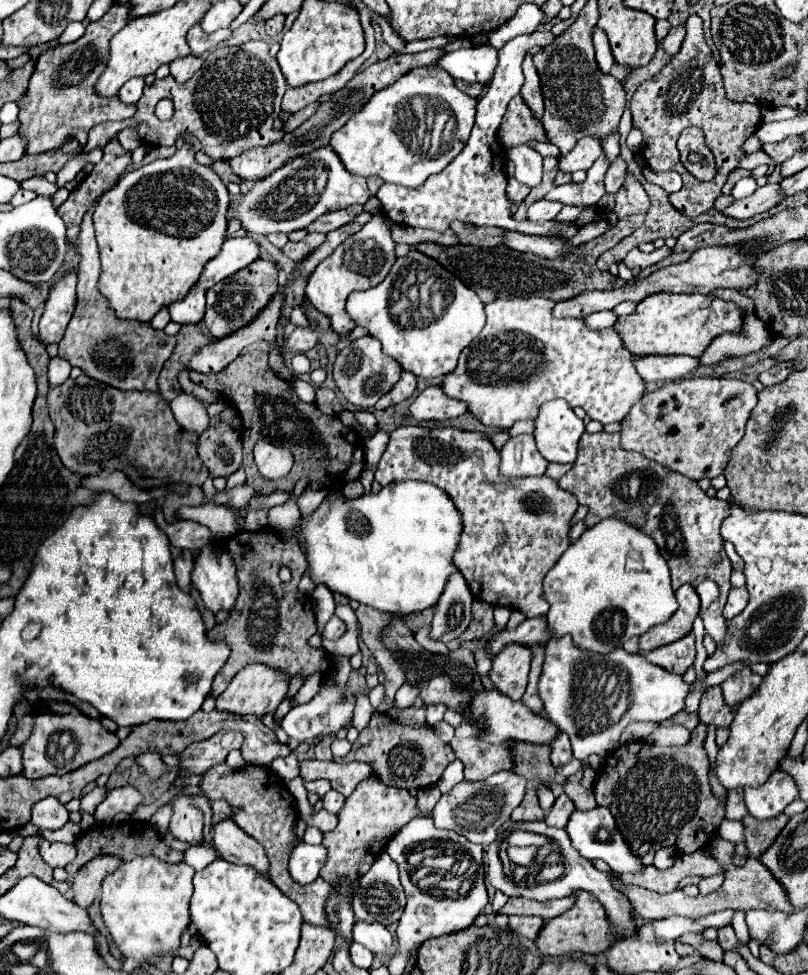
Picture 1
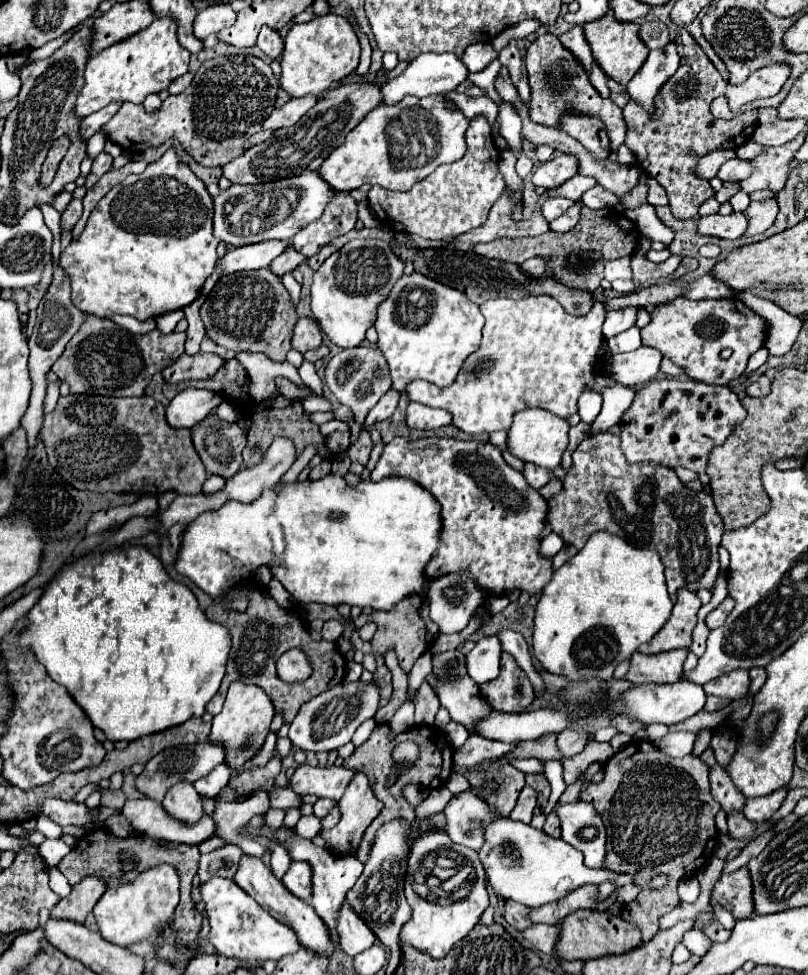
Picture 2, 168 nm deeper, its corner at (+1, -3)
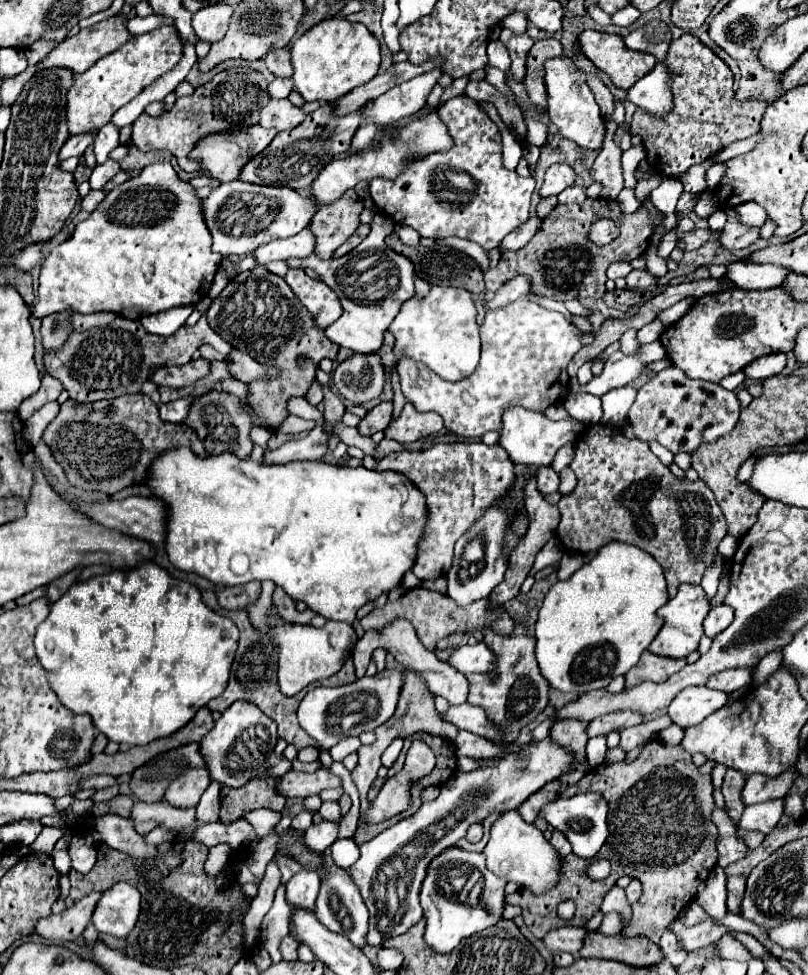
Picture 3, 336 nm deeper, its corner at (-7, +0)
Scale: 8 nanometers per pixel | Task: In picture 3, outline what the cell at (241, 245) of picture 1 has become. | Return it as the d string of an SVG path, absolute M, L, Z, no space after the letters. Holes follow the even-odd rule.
M303 229L301 233L287 237L287 239L277 239L275 243L267 243L259 249L255 249L251 255L257 263L267 265L269 261L277 259L305 259L313 253L315 239L309 229Z

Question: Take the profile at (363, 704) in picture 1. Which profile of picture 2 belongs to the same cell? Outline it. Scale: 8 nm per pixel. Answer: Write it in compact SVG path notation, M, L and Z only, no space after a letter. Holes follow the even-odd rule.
M373 718L367 720L367 722L363 722L363 724L357 728L357 732L353 734L353 740L351 740L351 742L353 742L355 746L361 746L361 744L371 736L371 732L373 732L375 726L377 726L377 722L375 722Z

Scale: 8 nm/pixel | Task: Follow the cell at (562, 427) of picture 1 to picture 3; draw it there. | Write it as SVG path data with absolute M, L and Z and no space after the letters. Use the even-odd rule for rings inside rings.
M511 407L503 415L503 429L501 429L501 439L499 445L509 453L509 459L515 465L529 465L529 467L541 467L541 465L551 465L555 453L565 445L571 443L579 437L583 431L581 421L551 421L543 413L529 411L525 407Z

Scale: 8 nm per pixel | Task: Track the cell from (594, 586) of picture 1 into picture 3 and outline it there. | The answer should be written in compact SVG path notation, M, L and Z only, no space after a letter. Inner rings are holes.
M609 541L589 563L579 567L567 581L557 581L545 595L535 623L535 657L541 675L559 691L573 695L607 687L613 677L625 675L655 639L659 627L663 627L657 609L667 601L669 595L663 567L653 559L653 555L623 541Z

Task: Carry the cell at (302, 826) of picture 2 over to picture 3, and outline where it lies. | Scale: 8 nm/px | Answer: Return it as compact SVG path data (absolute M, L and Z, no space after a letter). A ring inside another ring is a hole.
M323 819L321 823L313 823L305 831L305 841L315 851L325 851L337 839L337 835L339 835L339 821Z

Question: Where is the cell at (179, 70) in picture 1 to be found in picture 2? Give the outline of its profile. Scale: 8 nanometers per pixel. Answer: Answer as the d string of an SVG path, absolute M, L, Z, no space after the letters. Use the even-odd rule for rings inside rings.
M191 72L183 74L183 76L177 78L175 82L171 82L171 86L169 86L169 94L181 94L181 92L191 84L191 80L193 80L193 74L191 74Z

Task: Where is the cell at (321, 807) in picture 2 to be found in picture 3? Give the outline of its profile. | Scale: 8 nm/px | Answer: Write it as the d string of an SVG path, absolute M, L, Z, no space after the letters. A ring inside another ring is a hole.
M325 801L319 809L321 817L323 819L329 819L329 821L339 821L341 819L341 811L339 811L339 805L335 801Z

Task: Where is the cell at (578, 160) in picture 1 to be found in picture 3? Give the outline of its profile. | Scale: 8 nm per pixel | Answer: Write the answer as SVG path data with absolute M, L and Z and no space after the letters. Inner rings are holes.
M555 163L547 169L545 173L545 181L543 181L543 187L541 187L541 197L547 197L547 195L557 195L559 191L567 189L569 185L575 183L575 171L571 169L571 165L567 163Z

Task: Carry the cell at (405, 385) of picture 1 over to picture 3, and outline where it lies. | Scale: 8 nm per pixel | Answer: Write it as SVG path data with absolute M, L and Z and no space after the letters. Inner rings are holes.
M381 401L361 419L357 429L361 431L361 435L373 435L377 431L385 431L387 425L391 423L391 413L393 413L393 403Z

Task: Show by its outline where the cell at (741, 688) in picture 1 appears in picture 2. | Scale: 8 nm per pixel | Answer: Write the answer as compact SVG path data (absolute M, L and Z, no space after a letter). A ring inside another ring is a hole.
M733 670L727 674L721 674L719 678L703 684L703 690L713 696L739 700L747 696L749 692L749 672L747 670Z

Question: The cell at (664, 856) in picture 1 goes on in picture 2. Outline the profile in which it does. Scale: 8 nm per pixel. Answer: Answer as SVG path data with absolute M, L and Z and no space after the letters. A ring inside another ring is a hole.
M497 818L487 826L485 844L479 850L479 860L485 868L489 884L497 894L519 904L525 904L529 908L537 908L547 902L559 900L563 898L563 894L569 894L571 890L583 884L611 881L617 887L622 887L633 883L633 876L630 874L587 868L583 864L583 856L579 854L579 850L575 850L567 842L555 840L547 836L543 830L535 830L511 818Z

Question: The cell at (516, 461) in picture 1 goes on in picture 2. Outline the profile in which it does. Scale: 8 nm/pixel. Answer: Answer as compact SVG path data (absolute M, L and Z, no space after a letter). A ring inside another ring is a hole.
M525 464L525 480L527 484L531 484L535 490L543 488L547 484L547 478L549 478L549 470L547 468L539 468L535 464Z

